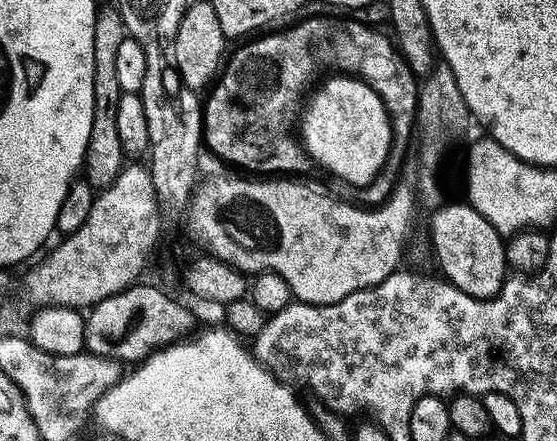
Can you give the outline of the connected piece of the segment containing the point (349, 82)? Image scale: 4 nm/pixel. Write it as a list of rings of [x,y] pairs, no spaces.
[[[352,75],[326,77],[329,78],[317,90],[312,90],[313,98],[304,102],[299,117],[303,149],[316,164],[318,161],[339,180],[349,185],[372,186],[377,172],[385,165],[393,138],[385,104],[366,81]]]

